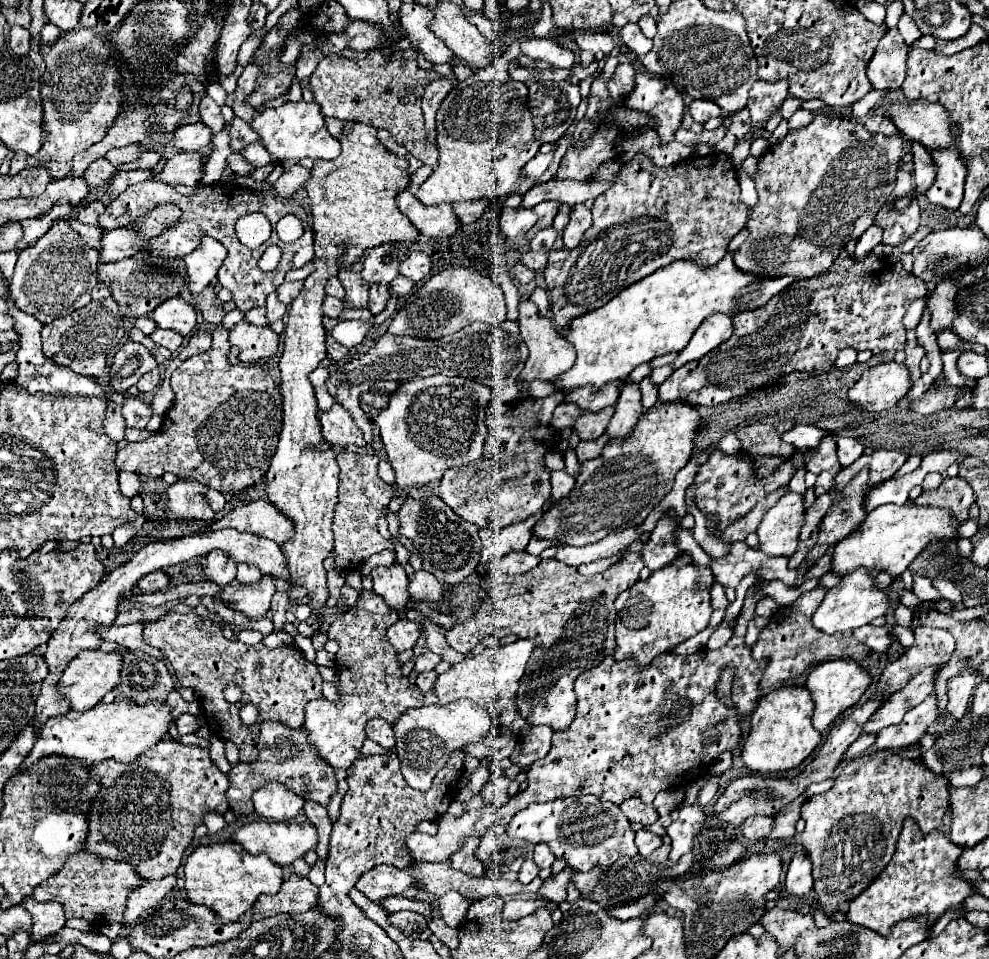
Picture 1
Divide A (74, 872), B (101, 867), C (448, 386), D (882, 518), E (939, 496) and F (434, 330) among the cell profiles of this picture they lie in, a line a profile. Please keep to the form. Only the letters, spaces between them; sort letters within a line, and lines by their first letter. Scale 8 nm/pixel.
A B
C
D
E
F

